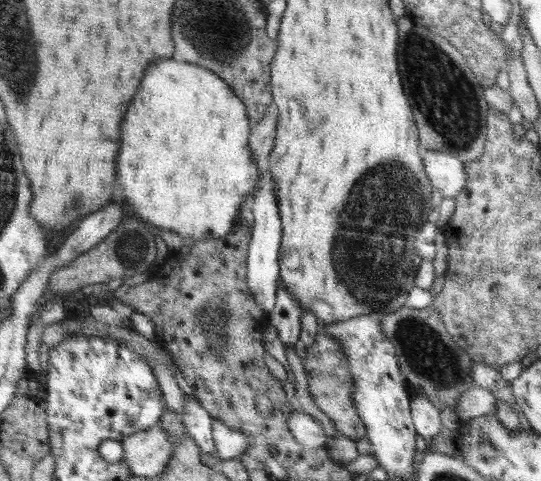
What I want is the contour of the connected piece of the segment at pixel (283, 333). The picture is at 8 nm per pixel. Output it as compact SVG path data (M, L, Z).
M282 279L277 282L277 291L275 305L267 313L268 323L277 329L279 339L284 345L285 351L291 348L294 350L294 344L300 337L302 309L299 308L295 296L285 289Z

